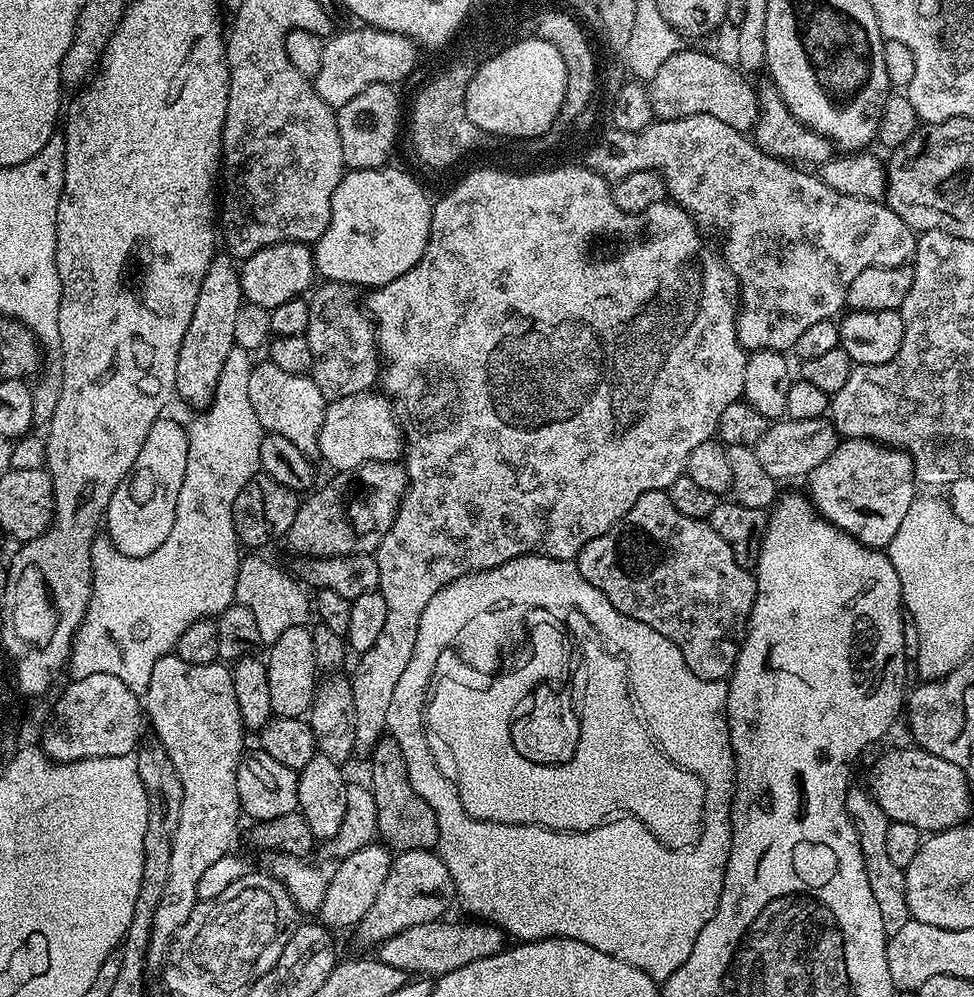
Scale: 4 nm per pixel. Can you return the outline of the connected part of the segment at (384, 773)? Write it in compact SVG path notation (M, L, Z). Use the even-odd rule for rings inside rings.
M385 734L372 747L370 759L372 759L370 787L374 794L374 806L378 806L378 826L376 831L379 839L389 849L395 850L397 853L422 850L423 848L435 849L440 843L440 826L436 822L436 811L428 805L426 798L422 798L418 794L418 790L414 790L414 786L410 782L410 774L406 770L406 758L402 758L402 746L398 746L398 742L392 735Z

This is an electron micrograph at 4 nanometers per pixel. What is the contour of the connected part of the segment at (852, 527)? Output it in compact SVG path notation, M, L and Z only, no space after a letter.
M841 439L835 450L807 477L810 503L824 519L864 547L885 549L916 499L913 462L903 449L872 440Z

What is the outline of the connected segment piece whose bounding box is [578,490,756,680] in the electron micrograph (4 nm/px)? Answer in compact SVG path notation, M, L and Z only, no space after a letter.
M657 490L642 494L642 498L638 498L635 506L621 518L618 524L613 526L610 532L602 534L598 538L586 542L586 546L582 546L578 557L578 567L582 578L586 578L586 582L590 582L590 586L594 586L599 592L603 592L604 597L619 612L634 618L638 622L646 622L646 626L658 630L658 634L662 634L662 638L670 638L670 642L674 642L674 646L678 646L678 650L682 650L682 658L686 658L686 666L690 666L690 670L694 674L698 674L698 678L724 680L732 675L732 670L736 666L736 659L740 653L740 644L748 631L748 616L751 615L752 607L756 604L755 575L749 569L738 566L738 562L734 558L734 550L730 550L730 546L726 546L725 540L709 526L707 520L686 518L686 514L681 514L674 506L674 502L670 502L667 491Z

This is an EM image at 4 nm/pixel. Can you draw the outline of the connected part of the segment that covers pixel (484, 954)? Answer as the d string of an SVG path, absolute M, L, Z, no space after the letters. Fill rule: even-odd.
M441 918L426 922L422 926L410 926L410 930L402 930L397 936L391 936L379 945L379 960L386 966L394 966L406 974L420 972L416 974L439 978L462 966L470 966L470 962L475 960L497 956L506 947L504 929L491 922L447 924L446 921L447 919Z

